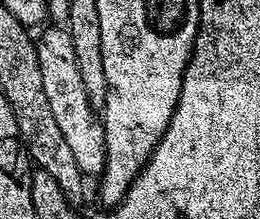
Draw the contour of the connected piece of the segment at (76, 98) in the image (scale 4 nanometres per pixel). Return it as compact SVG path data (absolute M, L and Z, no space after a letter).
M51 27L37 37L37 59L41 63L42 86L45 87L46 98L50 109L57 119L58 128L72 150L73 159L81 168L84 176L93 177L103 173L104 159L107 154L103 122L97 109L90 105L81 79L77 54L73 51L73 39L63 27Z

